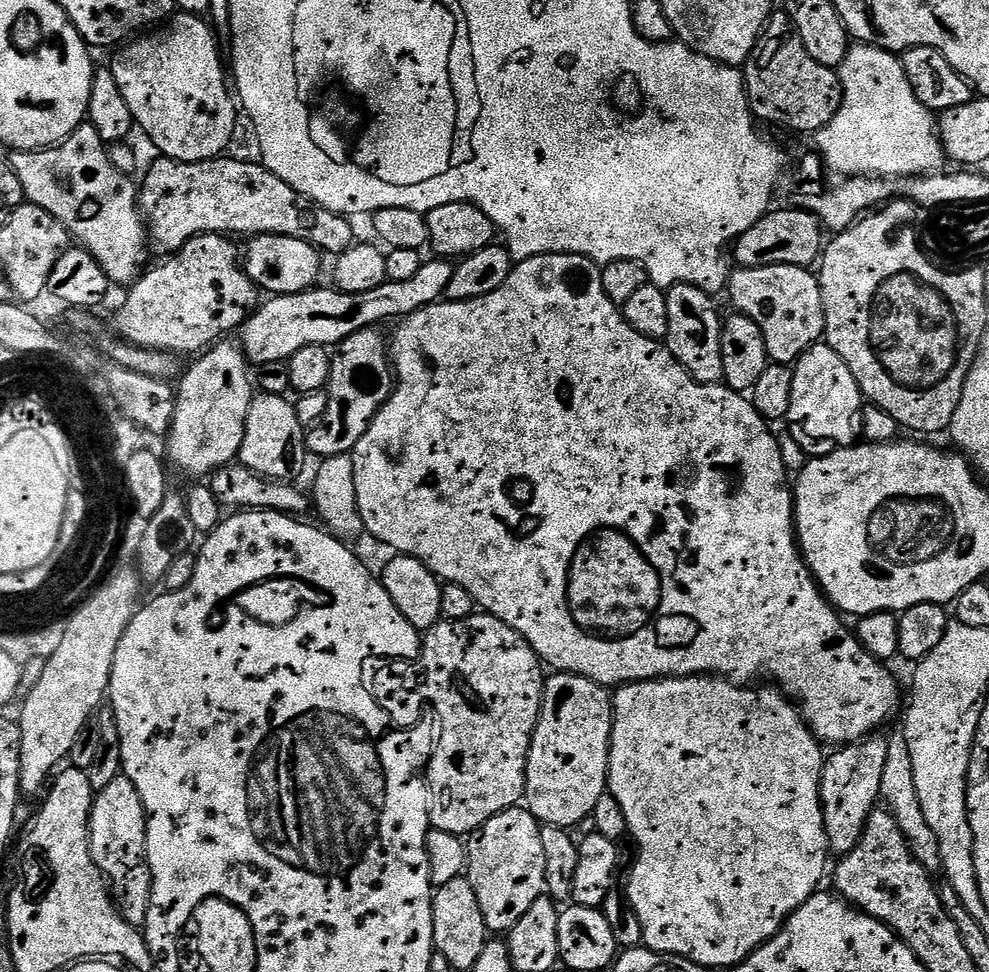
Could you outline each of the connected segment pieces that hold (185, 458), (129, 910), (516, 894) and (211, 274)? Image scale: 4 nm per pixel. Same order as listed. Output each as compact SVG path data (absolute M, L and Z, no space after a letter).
M228 342L209 347L197 359L201 360L179 377L176 413L172 427L166 433L167 463L188 476L200 476L196 478L211 477L212 473L229 467L239 457L246 414L252 405L254 380L248 377L249 361L237 345L235 348L224 343Z
M121 774L106 786L106 790L95 793L92 802L92 817L88 823L88 845L92 851L94 862L98 870L108 881L108 887L112 893L112 899L119 908L122 918L126 922L143 926L146 922L146 914L150 910L150 894L152 893L152 875L148 865L146 854L146 814L142 806L142 798L138 798L138 790L134 790L134 782Z
M527 807L507 808L502 814L490 818L467 837L468 867L466 875L470 886L474 886L474 895L478 898L478 910L482 910L482 918L486 922L489 933L507 934L546 889L546 857L542 851L542 825Z
M224 234L195 236L193 240L186 241L180 252L169 255L165 259L168 261L161 268L149 267L144 275L127 289L128 297L116 316L116 328L120 331L117 332L119 339L139 348L177 354L200 354L221 338L227 337L224 336L227 332L232 332L235 328L237 331L258 307L258 285L244 273L238 248L236 252L231 242L233 243Z

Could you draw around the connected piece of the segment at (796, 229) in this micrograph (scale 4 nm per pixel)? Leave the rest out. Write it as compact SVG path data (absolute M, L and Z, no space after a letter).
M799 206L784 208L781 212L769 211L746 234L736 239L736 264L742 268L761 268L762 266L798 266L808 268L815 265L822 255L820 219L813 212L805 212Z

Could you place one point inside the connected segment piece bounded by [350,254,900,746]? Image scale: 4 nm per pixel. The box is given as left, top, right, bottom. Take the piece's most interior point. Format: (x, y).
(632, 524)

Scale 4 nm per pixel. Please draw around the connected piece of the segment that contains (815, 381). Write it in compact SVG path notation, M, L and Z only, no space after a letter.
M821 342L801 354L792 368L794 390L790 390L790 410L786 417L786 430L809 454L827 454L838 448L851 448L858 440L858 421L866 401L860 391L854 374L850 374L850 366L834 354L827 342Z

